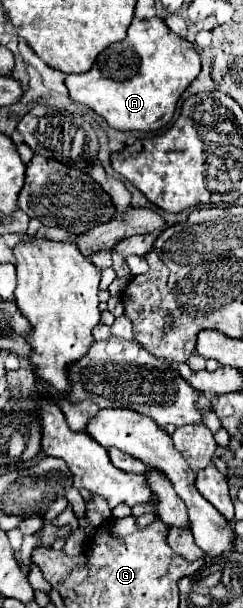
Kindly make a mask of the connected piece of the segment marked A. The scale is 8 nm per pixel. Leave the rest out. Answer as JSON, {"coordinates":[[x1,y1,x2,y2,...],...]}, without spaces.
{"coordinates":[[134,18,128,36,108,46,84,74,68,74,70,98,100,114,114,130,156,132,170,124,182,92,200,72,200,56,192,44,174,34,162,18]]}

